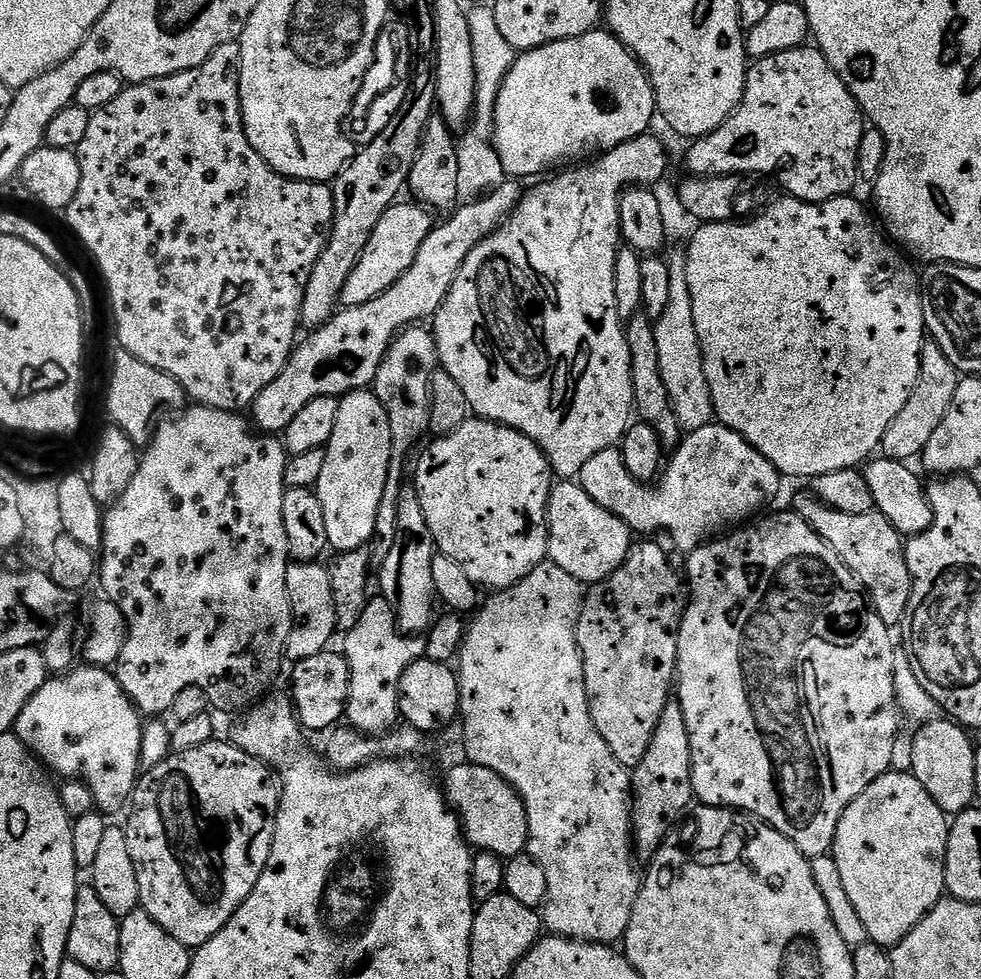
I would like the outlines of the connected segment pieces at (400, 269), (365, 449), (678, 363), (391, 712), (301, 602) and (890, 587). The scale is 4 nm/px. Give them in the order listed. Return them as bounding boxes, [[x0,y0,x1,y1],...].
[[340,202,434,308],[314,390,392,553],[654,255,714,433],[342,598,426,736],[284,562,337,662],[794,495,912,628]]

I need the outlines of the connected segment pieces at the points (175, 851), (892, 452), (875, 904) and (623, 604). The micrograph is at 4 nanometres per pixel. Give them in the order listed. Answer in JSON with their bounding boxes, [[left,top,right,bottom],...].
[[124,738,280,950],[882,342,962,462],[830,770,949,950],[576,543,686,770]]

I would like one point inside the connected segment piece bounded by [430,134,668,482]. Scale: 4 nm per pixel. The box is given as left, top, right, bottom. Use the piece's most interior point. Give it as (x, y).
(530, 330)

